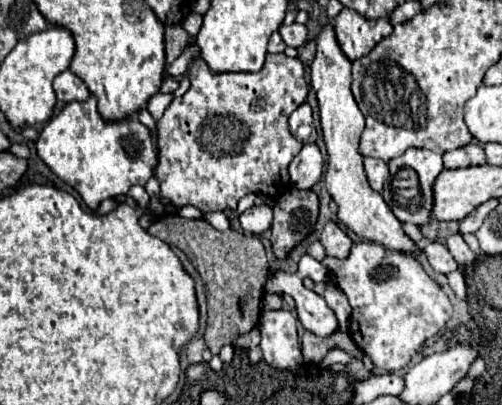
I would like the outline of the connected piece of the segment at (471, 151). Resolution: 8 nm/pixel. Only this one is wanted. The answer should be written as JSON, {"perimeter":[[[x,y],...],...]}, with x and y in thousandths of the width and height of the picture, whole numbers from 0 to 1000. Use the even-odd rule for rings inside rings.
{"perimeter":[[[938,351],[922,365],[894,370],[882,380],[886,415],[930,415],[930,410],[954,410],[966,405],[966,375],[950,351]]]}

